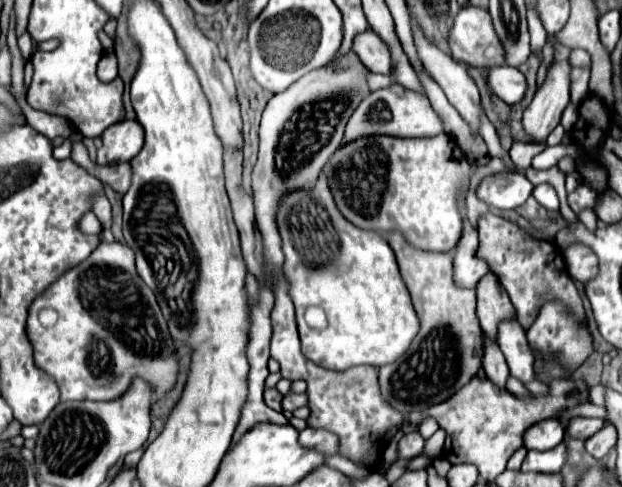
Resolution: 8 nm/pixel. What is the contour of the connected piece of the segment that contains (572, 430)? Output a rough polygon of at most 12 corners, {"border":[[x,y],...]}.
{"border":[[573,417],[567,421],[567,435],[589,439],[599,431],[603,419]]}

